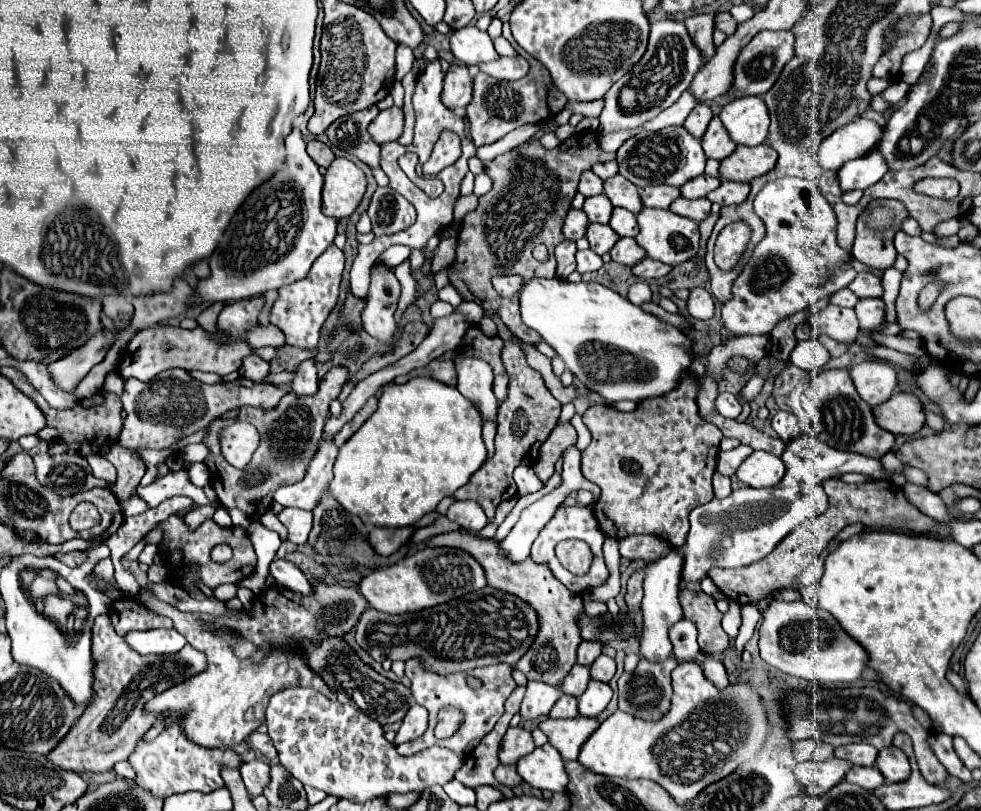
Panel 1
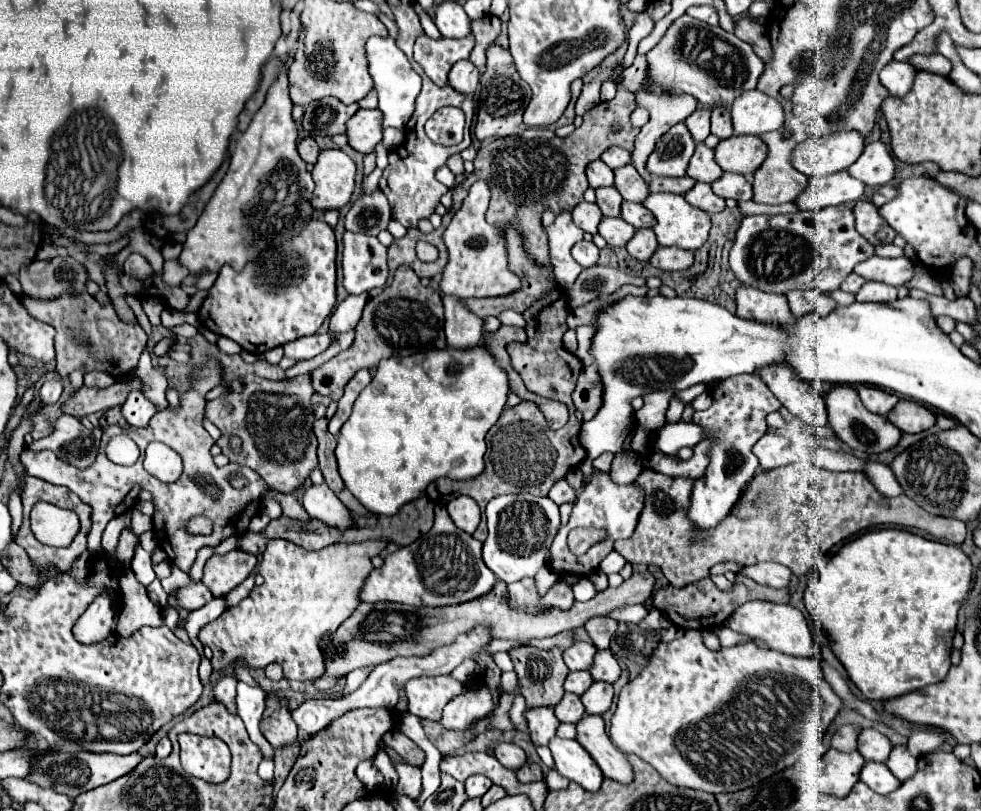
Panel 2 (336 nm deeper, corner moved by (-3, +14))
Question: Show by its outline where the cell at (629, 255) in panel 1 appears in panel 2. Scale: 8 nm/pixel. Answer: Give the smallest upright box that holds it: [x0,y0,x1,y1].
[627,228,659,262]

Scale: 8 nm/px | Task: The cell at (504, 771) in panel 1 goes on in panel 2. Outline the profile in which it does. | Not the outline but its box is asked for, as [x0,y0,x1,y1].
[517,762,543,782]

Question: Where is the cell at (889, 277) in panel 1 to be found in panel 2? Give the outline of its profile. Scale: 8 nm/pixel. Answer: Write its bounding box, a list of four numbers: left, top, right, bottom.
[875,244,903,258]

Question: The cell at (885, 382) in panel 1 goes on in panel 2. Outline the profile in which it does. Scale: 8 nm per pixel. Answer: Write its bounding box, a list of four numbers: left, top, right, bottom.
[855,386,899,416]

